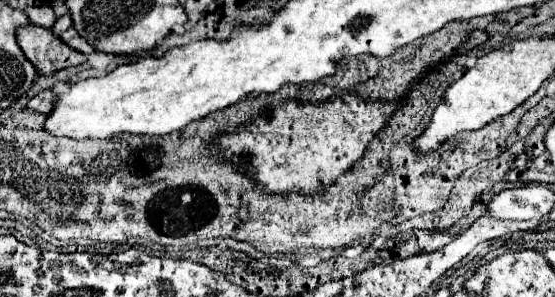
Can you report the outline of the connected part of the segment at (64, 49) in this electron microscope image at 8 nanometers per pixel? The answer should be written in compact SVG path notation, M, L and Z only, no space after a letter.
M37 25L21 27L17 31L17 41L27 59L41 75L53 75L59 69L81 65L85 61L83 53L73 51L57 35L53 35L51 29L45 27Z

